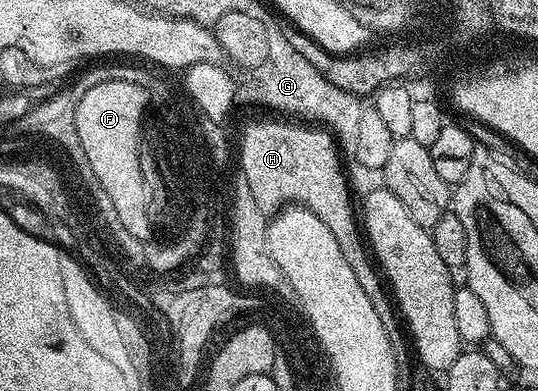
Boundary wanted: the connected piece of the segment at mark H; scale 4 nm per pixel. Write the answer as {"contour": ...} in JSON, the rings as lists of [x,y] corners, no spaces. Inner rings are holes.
{"contour":[[[265,122],[257,124],[244,130],[243,137],[239,140],[239,165],[238,171],[245,174],[245,182],[249,182],[249,194],[253,194],[253,202],[257,202],[257,206],[266,214],[274,214],[284,207],[288,202],[298,202],[302,207],[308,208],[313,214],[317,214],[317,218],[321,218],[321,222],[325,222],[325,226],[329,226],[329,230],[333,233],[333,238],[337,238],[337,246],[341,246],[341,254],[345,254],[345,262],[349,262],[349,266],[353,266],[353,274],[357,274],[357,282],[363,281],[365,272],[376,272],[376,265],[373,263],[372,257],[369,255],[368,245],[365,243],[364,233],[361,231],[360,221],[357,219],[357,208],[351,205],[351,192],[347,189],[347,176],[343,173],[343,164],[339,161],[341,157],[340,149],[337,147],[337,141],[330,131],[324,130],[319,126],[300,126],[295,122]]]}

